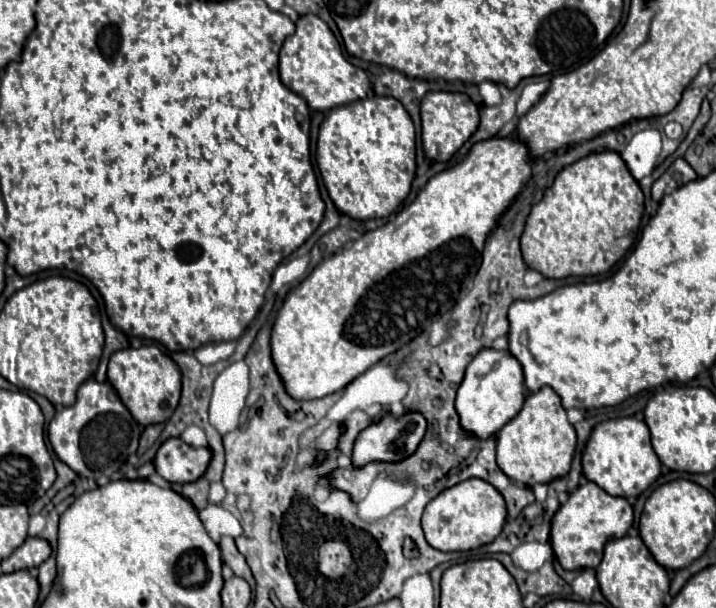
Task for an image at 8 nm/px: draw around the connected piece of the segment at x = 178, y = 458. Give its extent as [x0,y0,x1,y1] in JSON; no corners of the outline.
[155,439,211,483]

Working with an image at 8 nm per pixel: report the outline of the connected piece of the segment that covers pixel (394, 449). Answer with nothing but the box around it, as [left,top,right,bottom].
[353,413,427,467]

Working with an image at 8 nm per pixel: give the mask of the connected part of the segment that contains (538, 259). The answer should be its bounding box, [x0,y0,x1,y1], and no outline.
[521,151,643,277]

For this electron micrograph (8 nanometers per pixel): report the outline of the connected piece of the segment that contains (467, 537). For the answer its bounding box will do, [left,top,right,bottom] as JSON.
[423,477,507,551]

